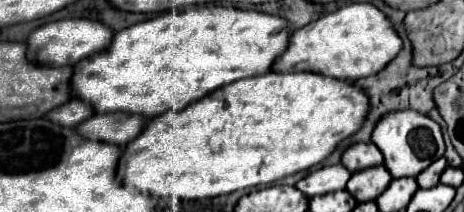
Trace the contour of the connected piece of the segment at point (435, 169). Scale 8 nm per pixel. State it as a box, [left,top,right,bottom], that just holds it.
[417,158,447,188]

